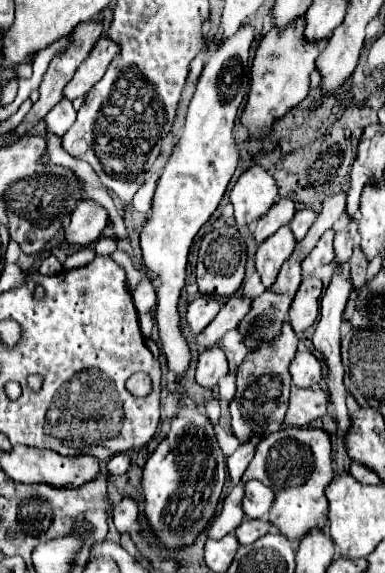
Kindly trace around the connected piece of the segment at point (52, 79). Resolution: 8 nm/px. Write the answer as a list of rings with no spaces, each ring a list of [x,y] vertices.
[[[89,20],[89,22],[83,22],[81,26],[77,26],[77,30],[71,34],[69,46],[67,46],[63,52],[59,52],[59,54],[49,62],[49,68],[47,68],[47,72],[45,72],[45,76],[43,76],[41,86],[39,86],[39,100],[33,104],[31,112],[23,118],[23,122],[17,126],[17,134],[27,134],[27,132],[29,132],[41,118],[45,118],[45,114],[63,98],[63,88],[65,88],[65,84],[73,78],[73,74],[75,74],[75,70],[79,68],[79,64],[89,56],[91,48],[95,46],[95,42],[99,40],[101,34],[103,34],[103,22],[101,22],[101,20]]]

